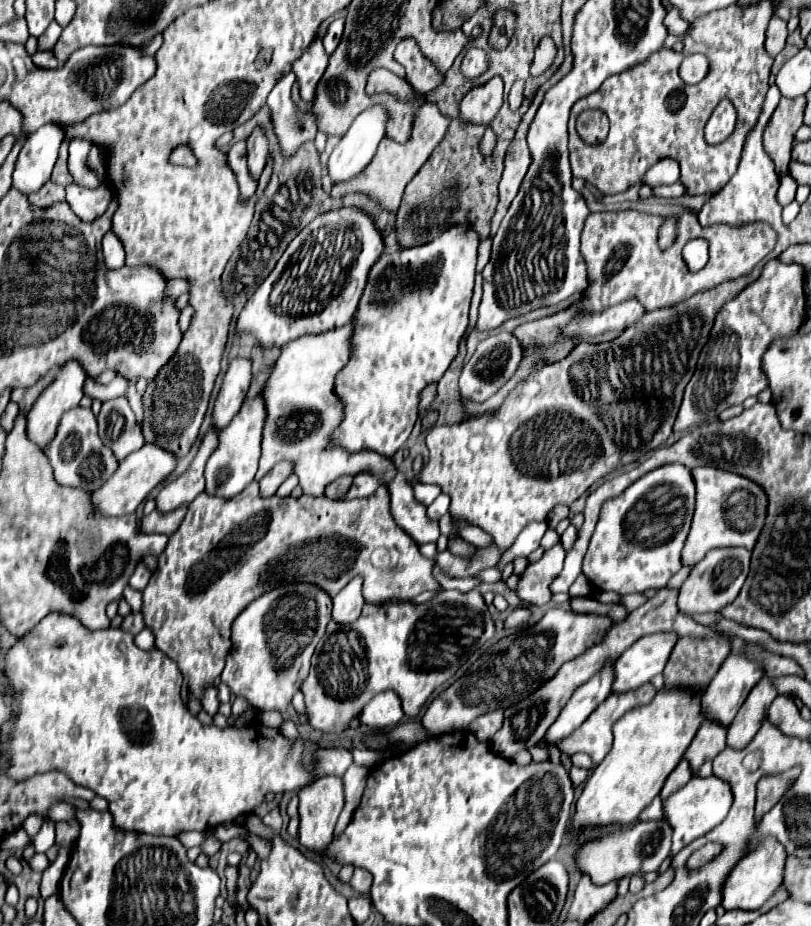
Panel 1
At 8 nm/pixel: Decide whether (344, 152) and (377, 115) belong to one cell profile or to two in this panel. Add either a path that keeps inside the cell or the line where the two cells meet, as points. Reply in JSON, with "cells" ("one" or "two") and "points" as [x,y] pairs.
{"cells":"one","points":[[362,134]]}

